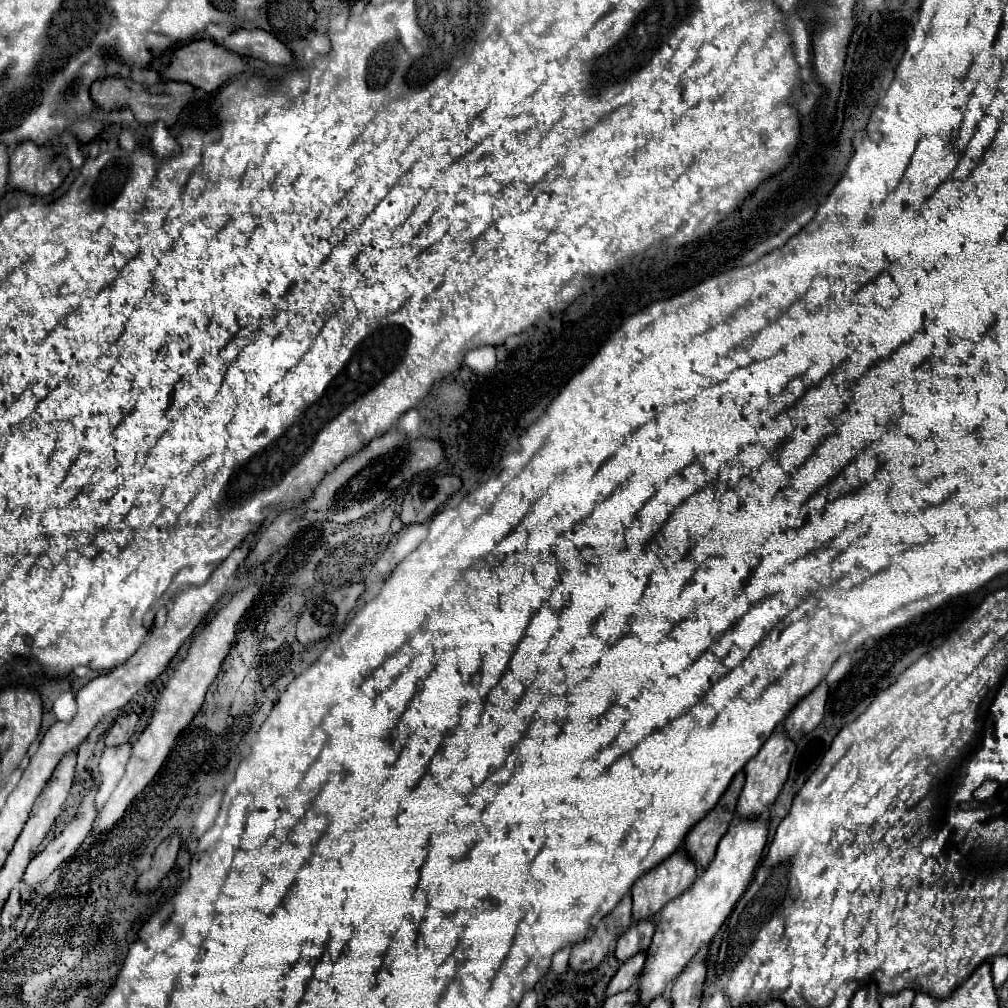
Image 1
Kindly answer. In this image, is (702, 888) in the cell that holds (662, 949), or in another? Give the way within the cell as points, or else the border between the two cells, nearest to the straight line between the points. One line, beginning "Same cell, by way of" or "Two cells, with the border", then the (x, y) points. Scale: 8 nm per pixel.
Same cell, by way of (678, 947)

